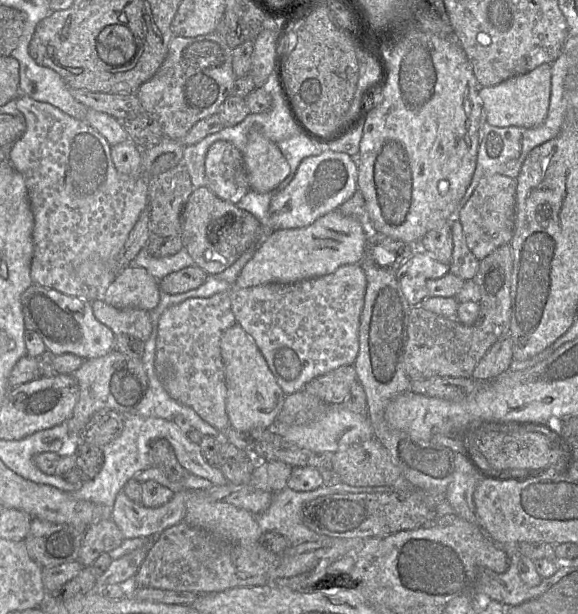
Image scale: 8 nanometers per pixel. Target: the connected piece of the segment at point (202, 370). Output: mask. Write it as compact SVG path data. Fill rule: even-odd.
M229 290L210 298L190 298L167 308L160 316L157 327L154 368L159 381L172 399L192 408L221 433L230 427L230 422L226 412L227 385L220 341L222 334L235 323Z

